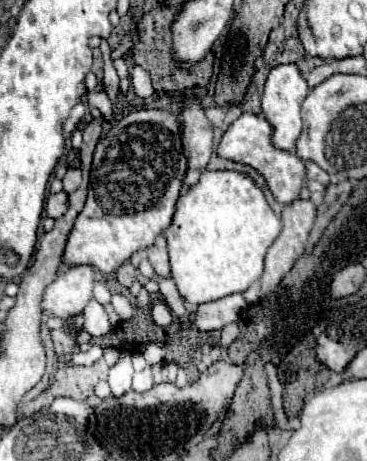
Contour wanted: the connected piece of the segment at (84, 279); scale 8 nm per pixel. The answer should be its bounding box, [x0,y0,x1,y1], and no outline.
[42,266,94,318]

